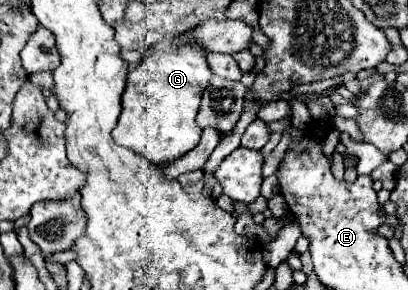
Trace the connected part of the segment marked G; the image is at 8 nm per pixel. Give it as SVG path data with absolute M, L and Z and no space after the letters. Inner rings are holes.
M180 35L164 37L154 47L148 47L142 61L130 69L122 95L122 113L112 131L118 145L144 155L154 165L174 161L198 145L202 131L196 127L196 113L212 77L206 61L208 51L194 41L178 43L176 39Z

